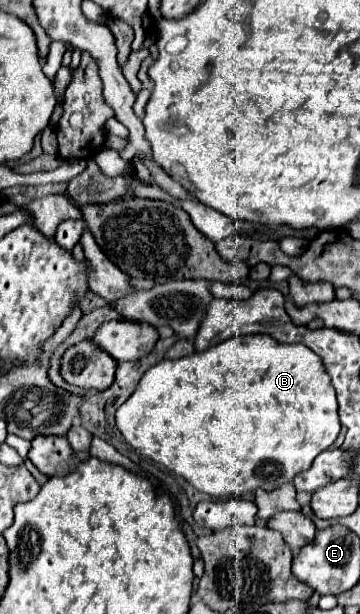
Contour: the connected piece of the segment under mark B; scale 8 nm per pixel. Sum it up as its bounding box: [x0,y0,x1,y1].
[116,335,340,497]

